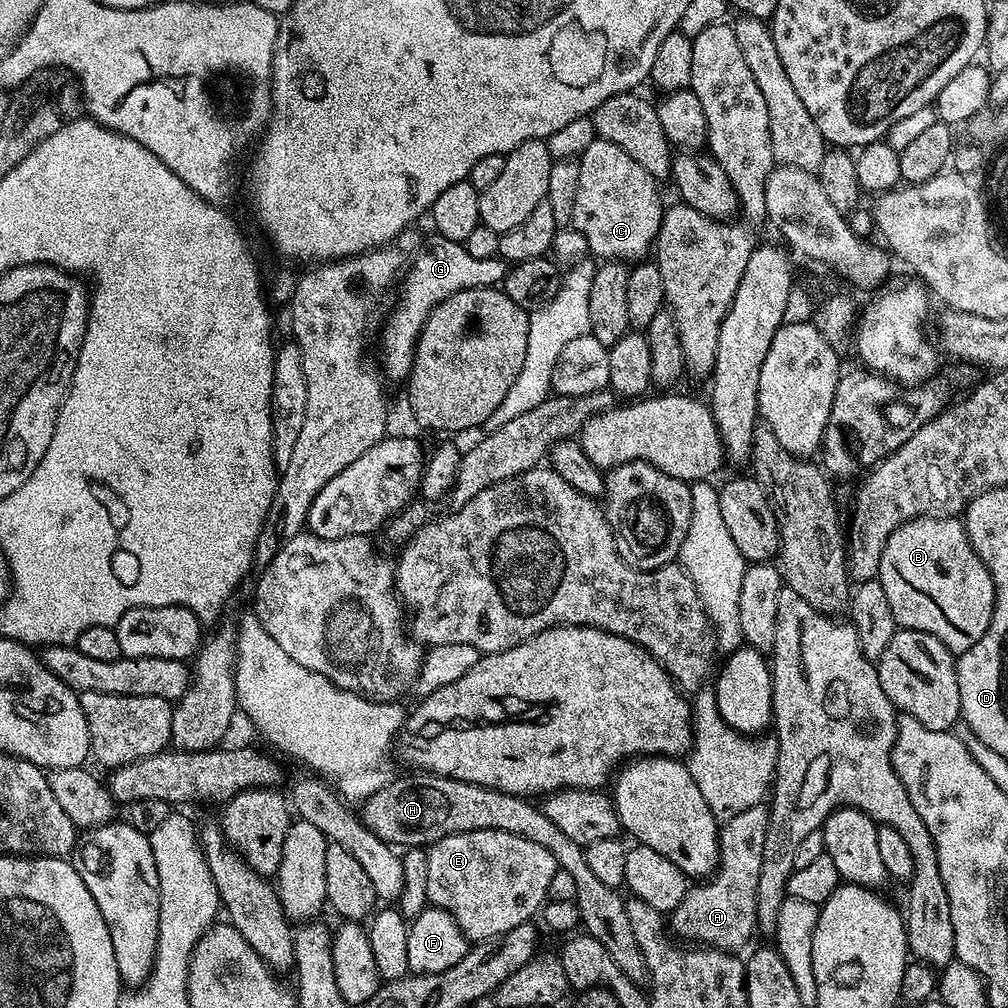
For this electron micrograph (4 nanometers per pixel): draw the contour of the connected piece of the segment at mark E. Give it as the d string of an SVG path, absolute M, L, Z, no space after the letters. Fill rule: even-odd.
M474 830L447 836L431 845L427 854L426 894L429 905L448 912L472 942L492 942L514 930L514 926L529 923L532 915L535 912L537 915L548 900L550 878L554 878L558 867L554 854L550 854L546 846L538 846L538 842L502 830Z

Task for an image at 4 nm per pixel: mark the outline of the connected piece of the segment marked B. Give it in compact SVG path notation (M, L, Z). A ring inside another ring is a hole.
M915 516L898 526L882 550L878 579L882 590L886 590L886 602L890 602L890 610L901 629L913 628L916 632L930 634L954 654L970 650L970 646L986 634L986 626L990 626L996 601L992 575L973 550L963 523L955 516Z

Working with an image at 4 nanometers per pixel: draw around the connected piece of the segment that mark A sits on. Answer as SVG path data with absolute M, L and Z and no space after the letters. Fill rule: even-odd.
M763 803L723 821L719 829L720 858L714 875L697 883L700 884L697 888L689 887L680 905L670 913L670 928L677 937L685 936L688 939L685 941L701 942L721 950L740 950L736 948L742 947L752 932L757 931L758 873L762 871L767 829L768 808Z

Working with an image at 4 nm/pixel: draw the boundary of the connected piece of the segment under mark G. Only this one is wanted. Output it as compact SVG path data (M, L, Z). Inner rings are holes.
M435 238L412 260L408 273L404 276L404 285L400 288L400 301L392 308L384 329L380 332L380 348L384 351L384 372L392 380L407 381L408 372L412 369L412 359L416 353L416 340L420 336L422 326L426 318L436 307L450 294L458 294L462 290L474 290L475 288L491 288L499 285L506 275L505 261L491 256L490 258L473 258L470 250L464 248L463 243L458 240L446 240Z

